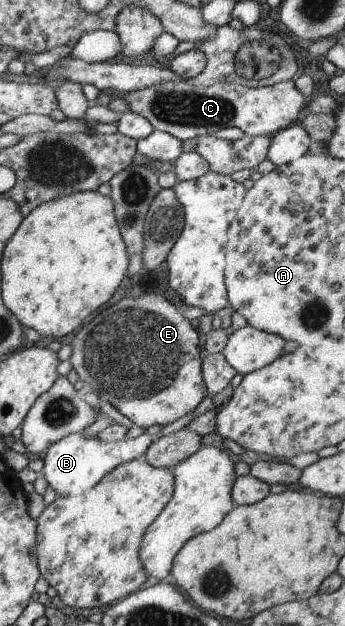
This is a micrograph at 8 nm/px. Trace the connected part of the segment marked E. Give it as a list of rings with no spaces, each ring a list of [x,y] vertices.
[[[154,293],[133,294],[133,298],[123,298],[112,306],[107,306],[102,312],[98,312],[88,324],[77,331],[77,334],[71,338],[71,355],[68,361],[71,363],[73,375],[85,382],[87,386],[100,393],[102,398],[112,404],[113,408],[130,420],[135,426],[145,427],[157,424],[165,426],[168,422],[183,416],[187,412],[193,412],[197,405],[205,396],[207,396],[206,386],[202,377],[202,358],[203,355],[199,348],[199,337],[197,332],[191,327],[189,321],[181,314],[180,310],[165,296]]]

